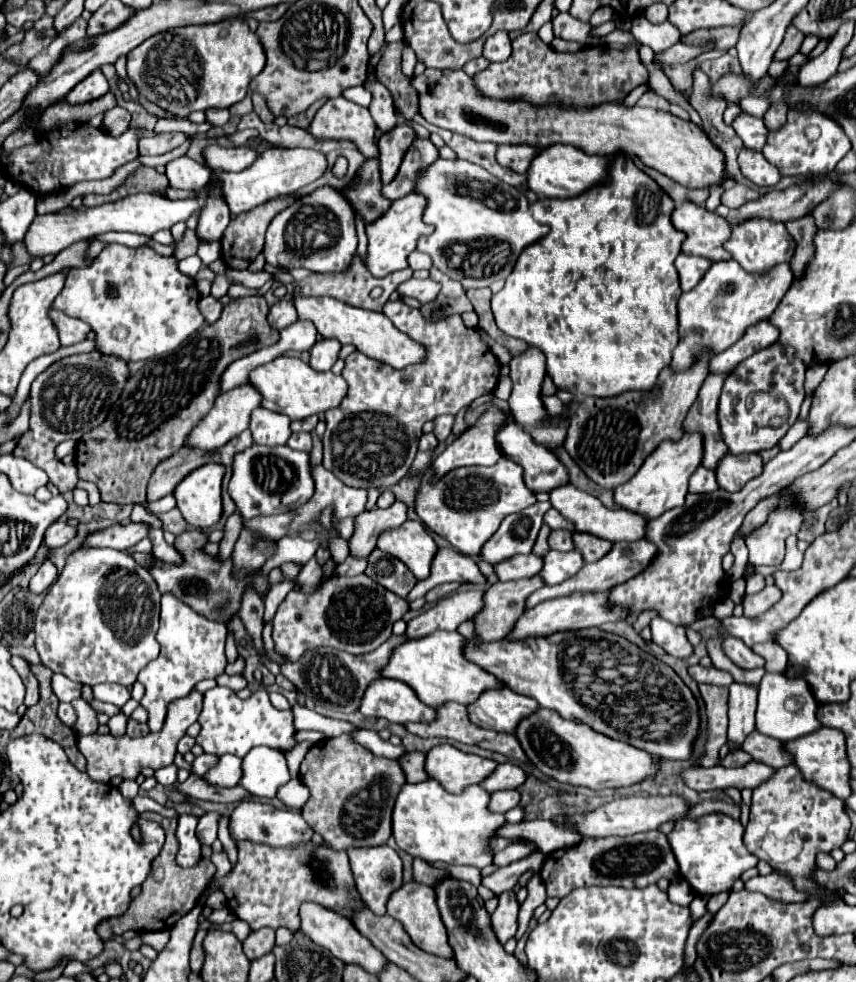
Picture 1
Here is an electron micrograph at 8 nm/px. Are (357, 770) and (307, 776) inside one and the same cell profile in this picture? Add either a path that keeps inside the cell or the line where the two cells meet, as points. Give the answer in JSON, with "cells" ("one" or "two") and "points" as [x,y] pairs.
{"cells":"one","points":[[341,762]]}

